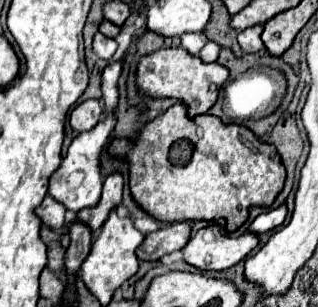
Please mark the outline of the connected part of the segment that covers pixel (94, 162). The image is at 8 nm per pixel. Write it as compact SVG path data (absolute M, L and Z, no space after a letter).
M120 61L114 63L114 65L108 65L102 73L102 93L104 93L104 101L106 101L106 109L104 109L104 117L102 121L92 129L92 131L86 131L86 133L80 133L70 149L68 149L68 155L64 157L62 165L56 169L56 173L52 173L50 177L50 183L48 183L48 195L52 195L58 203L62 203L68 211L72 213L78 213L80 209L86 209L86 207L92 207L98 203L100 199L100 191L102 191L102 175L100 175L100 153L104 151L104 147L108 145L108 137L114 129L114 109L116 109L116 103L118 103L118 77L120 77L120 71L122 71L122 65Z

